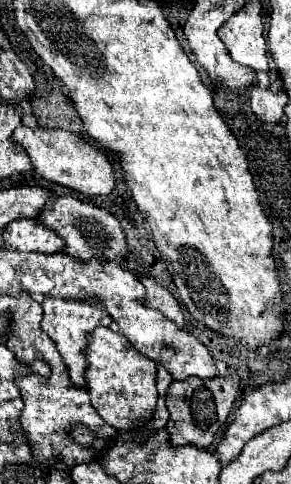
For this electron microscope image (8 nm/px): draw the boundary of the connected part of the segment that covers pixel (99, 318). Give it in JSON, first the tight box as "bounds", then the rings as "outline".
{"bounds":[42,299,112,387],"outline":[[[46,299],[42,303],[44,309],[44,319],[42,319],[42,331],[56,343],[56,349],[60,351],[70,379],[74,385],[84,387],[84,369],[86,369],[86,361],[84,361],[84,345],[86,345],[86,337],[88,333],[92,333],[92,329],[104,325],[108,327],[112,317],[108,317],[108,313],[104,313],[104,309],[100,309],[100,305],[84,305],[84,301],[60,301],[60,299]]]}

